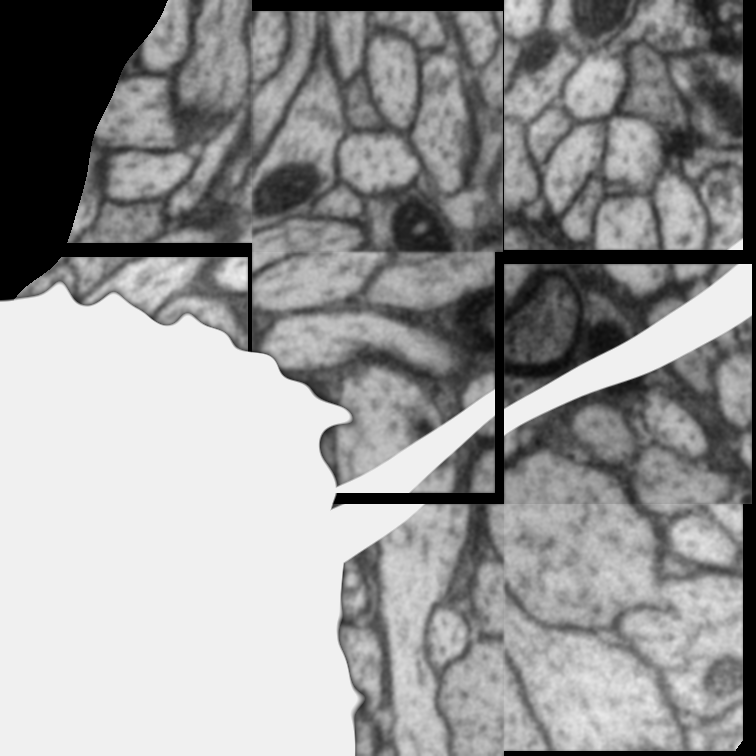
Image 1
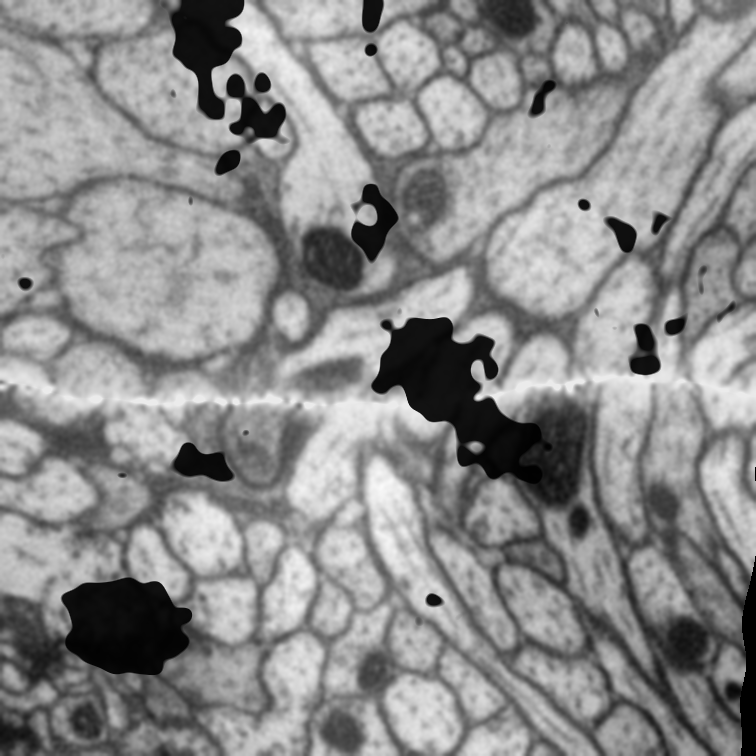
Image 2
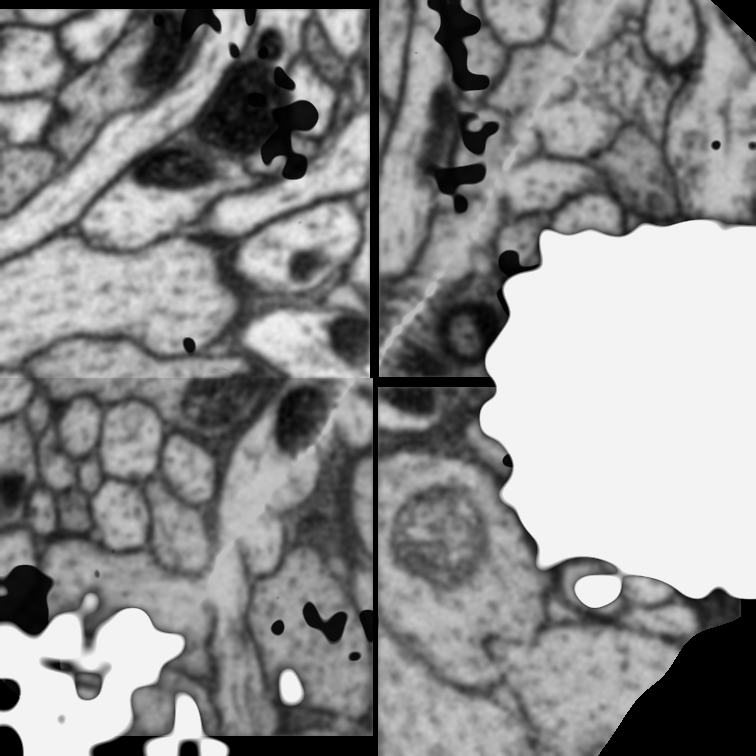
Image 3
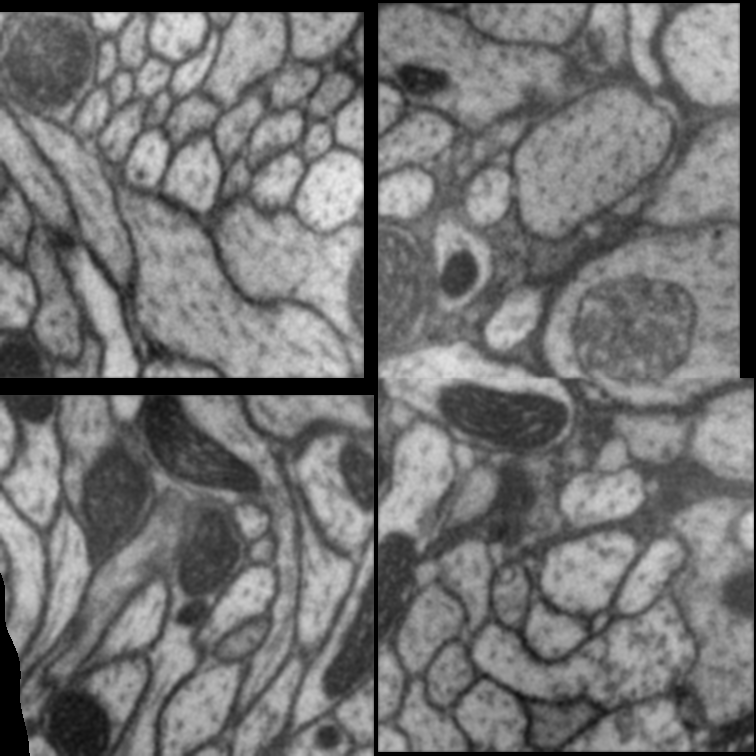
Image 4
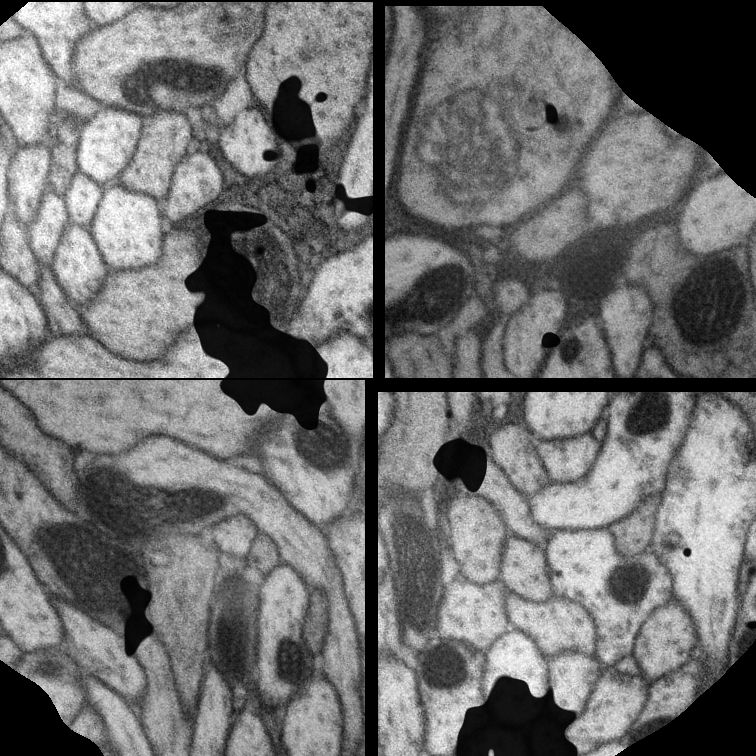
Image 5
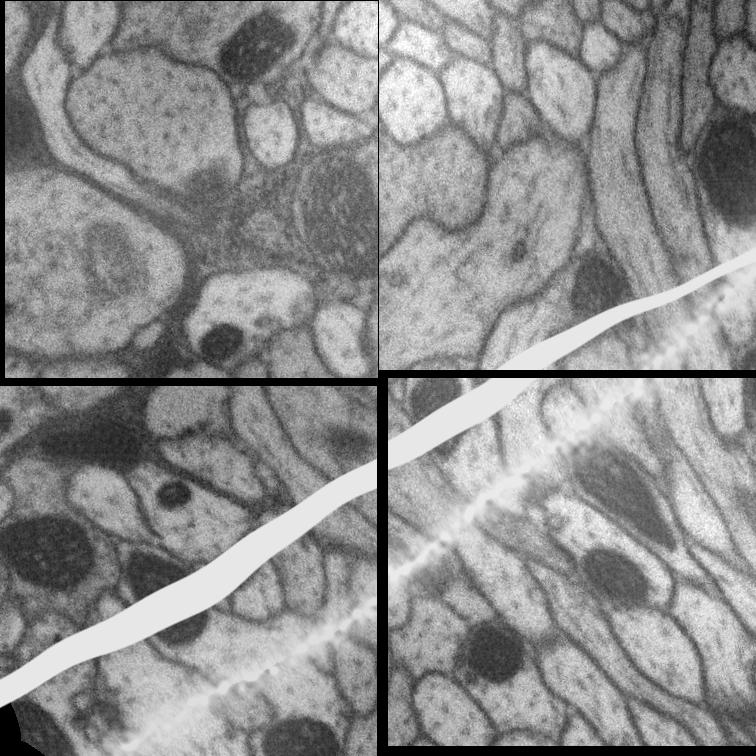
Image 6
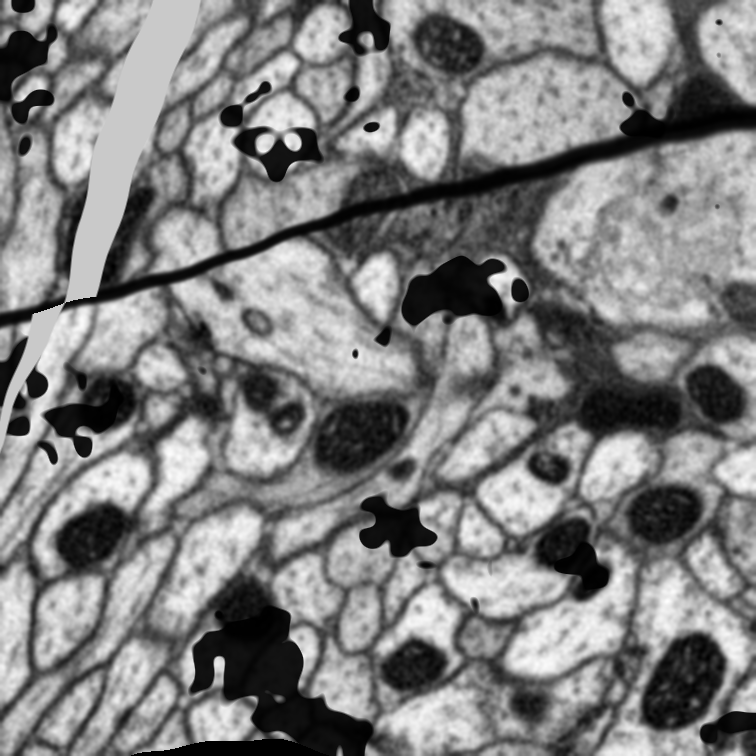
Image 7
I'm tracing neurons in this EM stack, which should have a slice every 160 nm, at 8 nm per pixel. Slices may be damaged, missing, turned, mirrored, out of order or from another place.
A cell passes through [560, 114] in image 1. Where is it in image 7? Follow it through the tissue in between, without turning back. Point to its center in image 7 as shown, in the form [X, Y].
[360, 623]

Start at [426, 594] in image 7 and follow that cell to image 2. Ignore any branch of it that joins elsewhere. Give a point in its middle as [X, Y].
[255, 749]

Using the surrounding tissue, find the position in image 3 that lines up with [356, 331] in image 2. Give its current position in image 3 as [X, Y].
[327, 360]

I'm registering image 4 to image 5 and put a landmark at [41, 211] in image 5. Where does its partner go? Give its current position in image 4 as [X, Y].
[273, 137]

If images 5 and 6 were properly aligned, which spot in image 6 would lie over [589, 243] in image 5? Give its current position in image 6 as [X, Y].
[93, 424]

